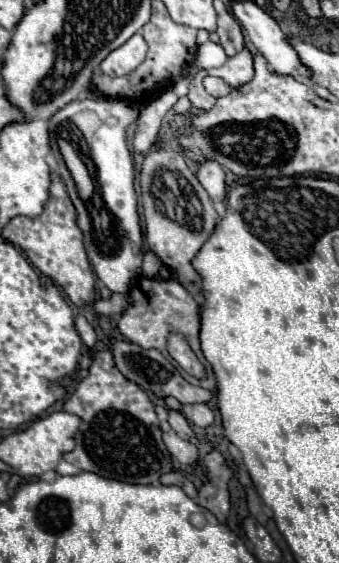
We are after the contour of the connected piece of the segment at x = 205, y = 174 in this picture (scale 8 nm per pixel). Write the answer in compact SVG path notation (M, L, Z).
M208 160L198 166L198 180L208 192L208 196L214 202L224 202L226 200L226 182L224 182L224 170L220 168L218 162Z

